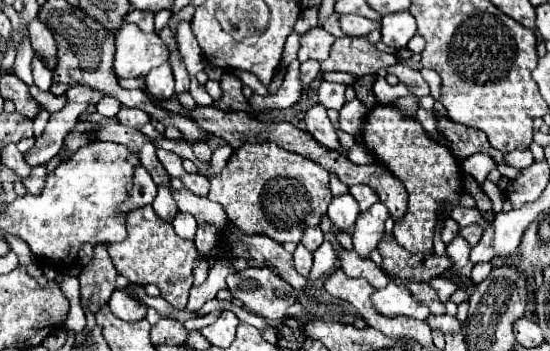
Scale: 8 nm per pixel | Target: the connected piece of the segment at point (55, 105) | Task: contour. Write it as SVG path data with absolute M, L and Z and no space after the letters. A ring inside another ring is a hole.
M31 87L31 95L49 111L49 113L55 113L59 111L61 107L65 107L65 97L53 97L49 91L41 91L39 87Z

